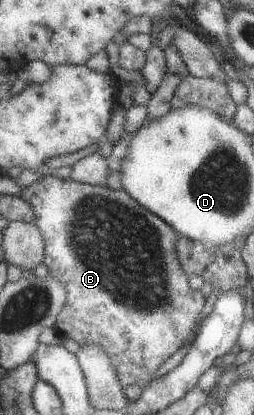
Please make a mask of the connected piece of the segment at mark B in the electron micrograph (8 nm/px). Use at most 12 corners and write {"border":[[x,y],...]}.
{"border":[[46,173],[32,206],[55,327],[124,391],[205,304],[179,234],[122,189]]}

